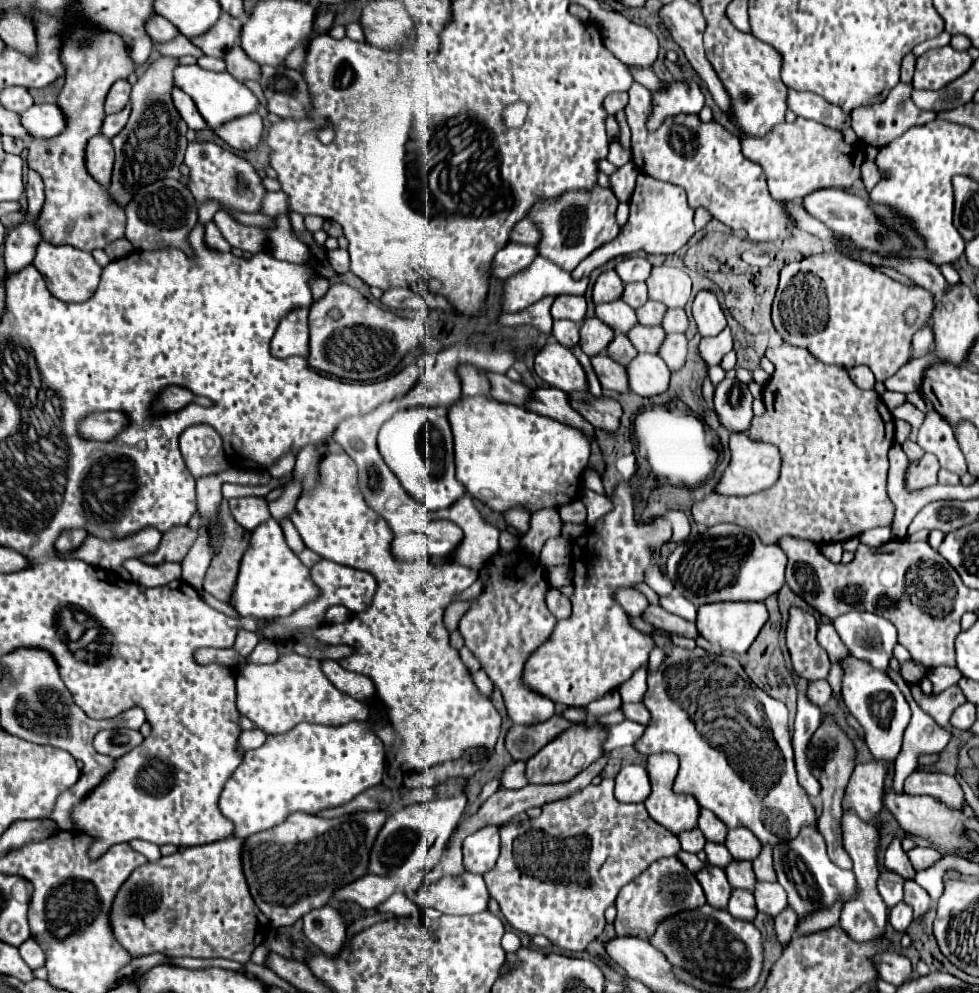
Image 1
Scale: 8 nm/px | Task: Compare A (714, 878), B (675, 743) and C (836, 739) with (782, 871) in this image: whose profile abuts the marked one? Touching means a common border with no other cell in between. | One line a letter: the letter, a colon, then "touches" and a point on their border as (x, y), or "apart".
A: apart
B: touches (796, 834)
C: touches (828, 853)

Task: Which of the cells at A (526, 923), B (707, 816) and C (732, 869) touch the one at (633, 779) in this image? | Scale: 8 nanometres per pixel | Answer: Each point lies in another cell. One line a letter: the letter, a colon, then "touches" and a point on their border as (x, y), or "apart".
A: touches (619, 800)
B: apart
C: apart

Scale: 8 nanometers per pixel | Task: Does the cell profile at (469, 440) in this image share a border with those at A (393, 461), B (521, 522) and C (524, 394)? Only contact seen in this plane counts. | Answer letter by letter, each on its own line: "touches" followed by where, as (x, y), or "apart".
A: touches (454, 451)
B: touches (518, 507)
C: touches (506, 403)

